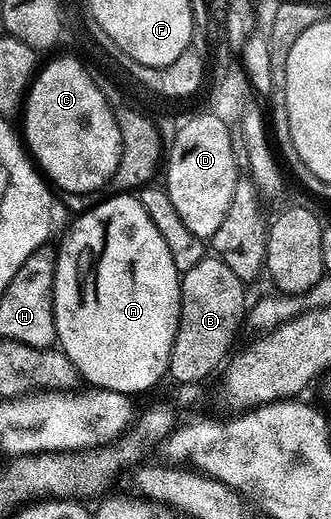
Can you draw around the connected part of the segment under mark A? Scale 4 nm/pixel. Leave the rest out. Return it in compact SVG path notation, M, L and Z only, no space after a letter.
M130 193L115 194L104 200L96 201L93 209L86 210L85 213L78 215L74 219L75 223L71 226L71 231L63 238L63 243L58 243L57 268L55 269L55 327L57 328L57 346L63 351L63 355L75 365L78 377L83 378L84 383L100 390L112 390L121 392L128 396L136 396L142 390L151 390L159 381L163 374L168 373L167 365L171 359L171 349L173 340L177 336L179 327L179 301L181 300L181 288L179 280L181 272L177 264L173 264L173 256L169 256L169 248L165 245L165 239L161 237L161 232L157 232L153 220L149 220L149 212L141 208L138 197Z

